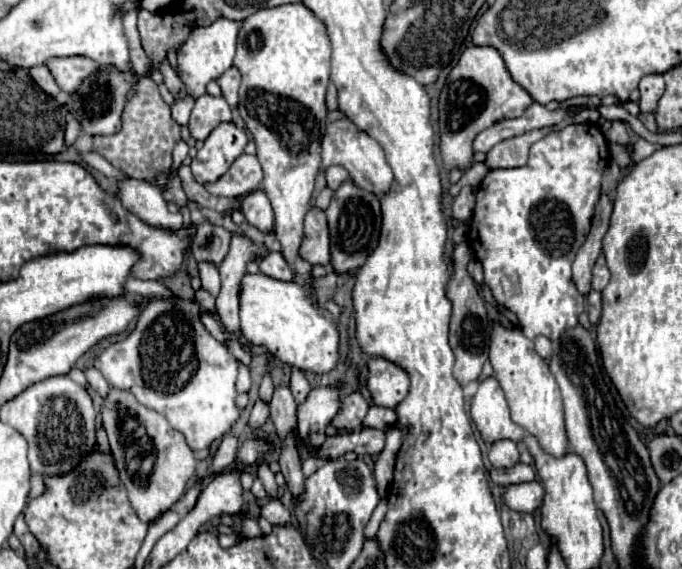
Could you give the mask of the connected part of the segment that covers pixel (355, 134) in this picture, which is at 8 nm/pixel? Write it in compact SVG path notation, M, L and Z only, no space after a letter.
M333 110L327 114L327 132L323 136L323 168L329 168L333 164L339 164L349 170L349 178L369 192L383 194L389 190L393 182L393 172L385 160L385 152L377 140L367 136L363 130L359 130L341 110Z

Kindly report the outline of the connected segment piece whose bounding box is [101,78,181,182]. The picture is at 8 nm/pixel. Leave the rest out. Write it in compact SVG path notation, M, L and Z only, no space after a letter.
M141 78L137 82L135 94L129 98L121 114L121 122L123 126L117 134L105 136L105 148L101 146L101 154L127 176L153 182L159 172L169 170L171 152L177 140L181 140L181 126L171 118L169 104L165 104L157 84L151 78Z

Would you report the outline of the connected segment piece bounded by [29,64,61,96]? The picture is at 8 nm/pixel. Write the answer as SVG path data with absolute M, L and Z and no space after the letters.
M39 64L39 66L33 66L33 68L29 68L29 74L31 74L31 78L41 86L41 88L55 88L55 96L61 92L61 88L57 86L57 82L55 82L55 78L51 76L51 72L49 72L49 68L45 66L45 64Z

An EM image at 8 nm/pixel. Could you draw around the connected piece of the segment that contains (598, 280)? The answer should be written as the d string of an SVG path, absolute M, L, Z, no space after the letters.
M599 256L597 264L595 264L595 268L593 268L591 286L593 286L593 290L599 290L599 292L601 292L601 290L607 286L607 282L609 282L609 268L607 268L607 264L605 264L605 256Z

